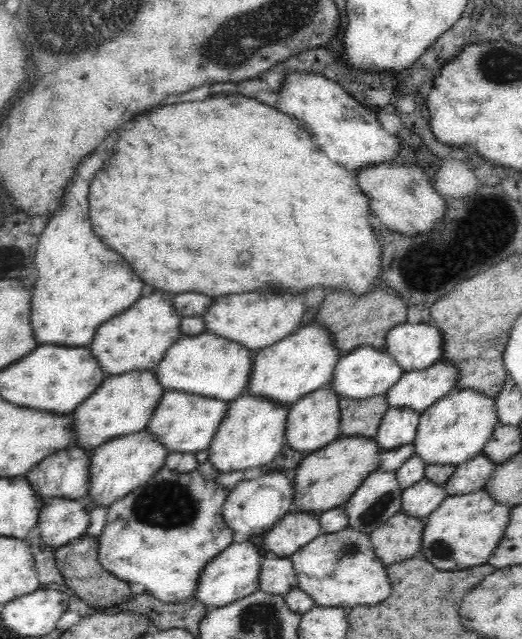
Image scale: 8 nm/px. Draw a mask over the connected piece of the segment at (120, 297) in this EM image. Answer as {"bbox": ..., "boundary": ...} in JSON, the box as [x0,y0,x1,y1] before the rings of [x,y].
{"bbox":[31,149,143,347],"boundary":[[[103,149],[103,151],[99,151],[99,157],[89,157],[89,159],[85,159],[85,163],[81,161],[76,168],[75,173],[73,173],[73,178],[69,179],[69,184],[64,188],[64,195],[62,197],[62,203],[60,207],[57,207],[56,211],[53,211],[51,215],[47,218],[47,223],[45,223],[45,227],[43,229],[43,233],[41,233],[41,237],[37,239],[37,253],[34,253],[35,257],[35,267],[37,267],[37,271],[39,271],[39,277],[37,277],[37,281],[35,281],[35,291],[33,291],[33,307],[31,307],[31,325],[33,325],[33,331],[35,331],[35,339],[37,339],[37,343],[39,345],[67,345],[67,347],[87,347],[89,343],[91,343],[91,339],[93,339],[93,335],[96,333],[97,327],[99,327],[105,321],[109,321],[113,317],[113,315],[119,315],[121,311],[127,311],[133,303],[135,303],[139,297],[141,297],[141,289],[143,289],[143,281],[131,271],[131,267],[129,267],[129,263],[125,263],[125,259],[121,259],[121,255],[117,255],[113,249],[107,249],[97,237],[95,237],[95,233],[93,233],[93,229],[91,229],[91,222],[89,221],[89,199],[87,199],[87,191],[89,191],[89,175],[93,175],[93,171],[97,171],[97,167],[101,167],[101,159],[105,157],[105,151],[109,151],[109,149]]]}

